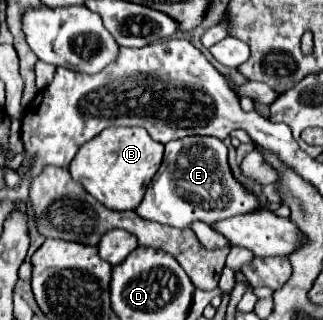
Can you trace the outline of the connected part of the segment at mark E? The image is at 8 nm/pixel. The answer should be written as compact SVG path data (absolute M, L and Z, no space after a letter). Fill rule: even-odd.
M188 136L168 142L162 166L148 184L144 200L134 212L150 222L190 228L190 224L196 220L214 224L228 216L258 210L258 198L232 176L226 152L228 150L222 140L212 136Z

